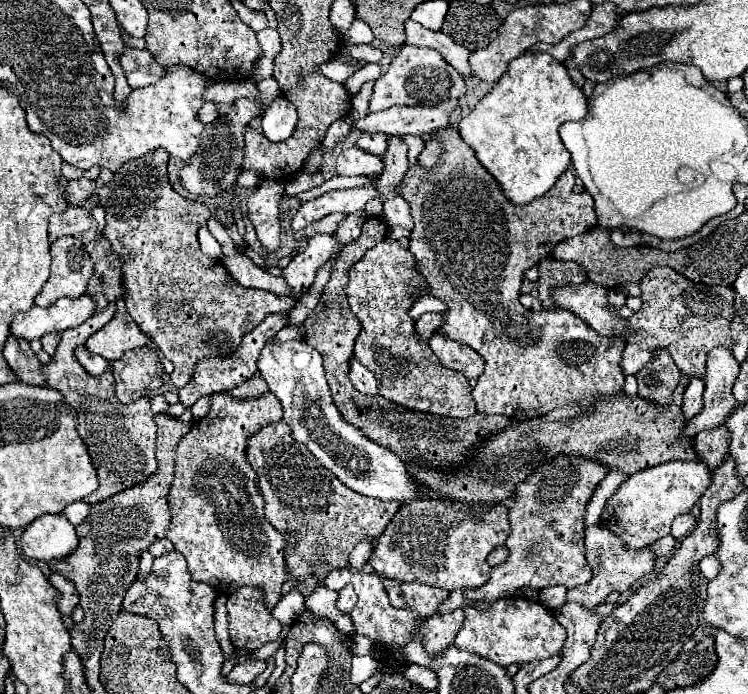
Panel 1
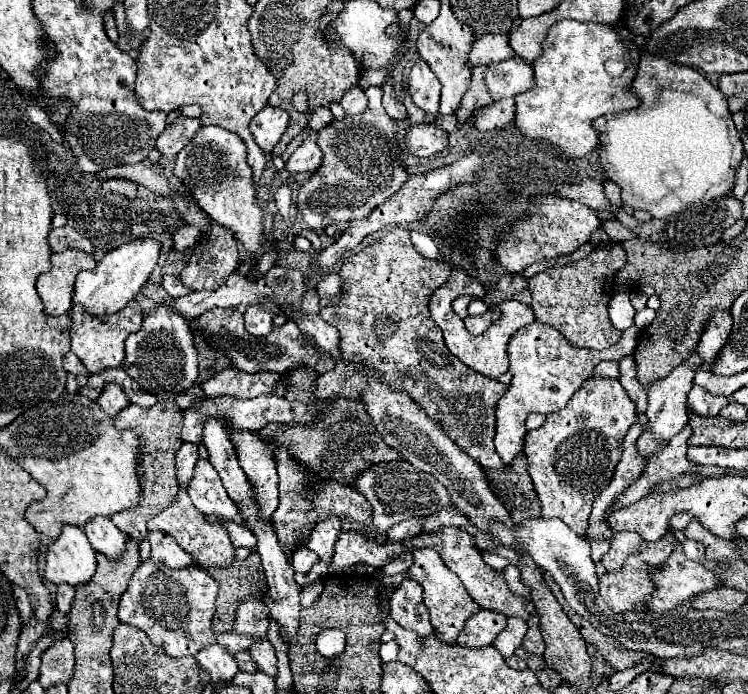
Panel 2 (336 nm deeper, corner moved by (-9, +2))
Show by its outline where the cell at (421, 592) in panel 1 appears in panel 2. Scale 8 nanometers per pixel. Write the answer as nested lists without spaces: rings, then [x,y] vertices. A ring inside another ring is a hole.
[[[404,578],[400,586],[390,596],[390,616],[402,626],[416,630],[418,636],[426,636],[432,630],[432,624],[428,620],[428,610],[422,602],[422,586],[412,580]]]

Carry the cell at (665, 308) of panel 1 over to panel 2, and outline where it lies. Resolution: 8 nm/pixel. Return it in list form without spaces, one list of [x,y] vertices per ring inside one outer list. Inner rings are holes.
[[[600,362],[594,368],[594,376],[608,376],[608,378],[618,378],[620,374],[620,366],[618,362]]]

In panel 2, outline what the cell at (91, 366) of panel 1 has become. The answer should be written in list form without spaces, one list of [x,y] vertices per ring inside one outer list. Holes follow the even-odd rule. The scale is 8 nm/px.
[[[108,382],[102,388],[102,396],[96,400],[100,404],[100,408],[108,414],[108,416],[116,416],[122,408],[126,408],[130,404],[130,400],[126,398],[126,394],[122,392],[122,388],[114,382]]]

